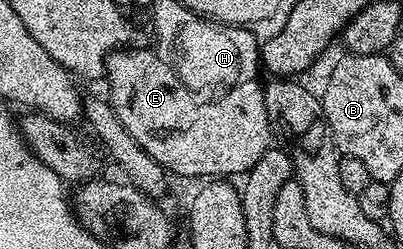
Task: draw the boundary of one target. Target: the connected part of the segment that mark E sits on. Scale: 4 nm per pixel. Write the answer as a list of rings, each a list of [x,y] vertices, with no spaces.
[[[122,47],[113,50],[107,58],[107,82],[109,81],[109,93],[107,92],[107,100],[112,105],[115,115],[119,119],[119,123],[123,123],[123,127],[127,127],[127,135],[131,135],[131,139],[135,139],[135,143],[139,143],[139,147],[143,147],[143,151],[147,151],[147,155],[151,155],[160,163],[162,168],[170,174],[178,173],[181,177],[201,177],[200,179],[229,179],[238,173],[244,175],[248,173],[251,167],[255,167],[261,156],[271,148],[271,130],[269,120],[267,119],[267,107],[265,106],[265,90],[256,80],[247,83],[239,83],[238,85],[226,88],[218,101],[213,101],[210,105],[196,105],[193,101],[184,101],[181,98],[183,94],[183,86],[177,75],[176,70],[162,57],[162,54],[149,49],[133,49],[134,47]]]

